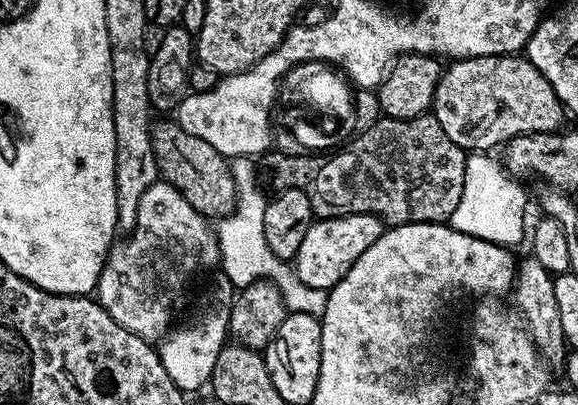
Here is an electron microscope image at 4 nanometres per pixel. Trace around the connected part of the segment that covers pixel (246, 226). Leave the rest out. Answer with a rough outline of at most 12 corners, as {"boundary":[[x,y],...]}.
{"boundary":[[250,156],[229,159],[238,199],[216,222],[220,270],[234,288],[277,283],[264,240],[268,198]]}

